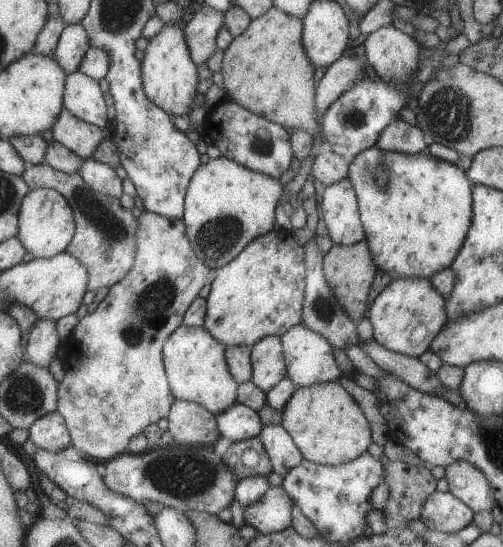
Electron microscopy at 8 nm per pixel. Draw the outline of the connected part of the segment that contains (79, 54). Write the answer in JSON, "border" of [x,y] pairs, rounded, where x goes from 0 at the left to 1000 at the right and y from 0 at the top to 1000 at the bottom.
{"border":[[[159,44],[131,46],[117,62],[117,71],[105,99],[105,108],[133,135],[155,130],[167,97],[179,79]]]}

